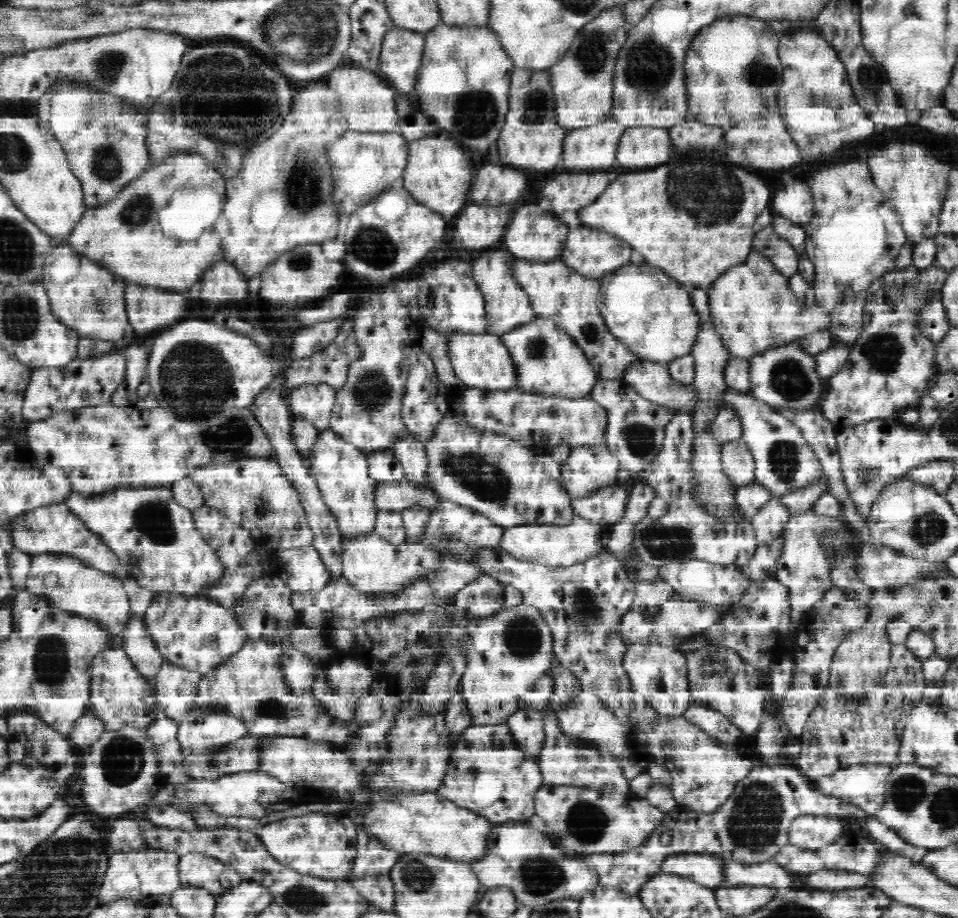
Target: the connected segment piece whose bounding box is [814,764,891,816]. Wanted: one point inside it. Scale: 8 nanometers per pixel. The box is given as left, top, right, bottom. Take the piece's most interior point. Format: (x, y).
(864, 785)

